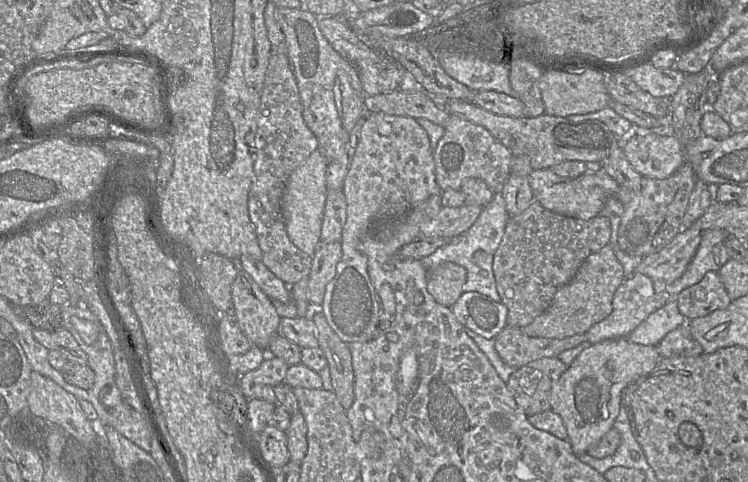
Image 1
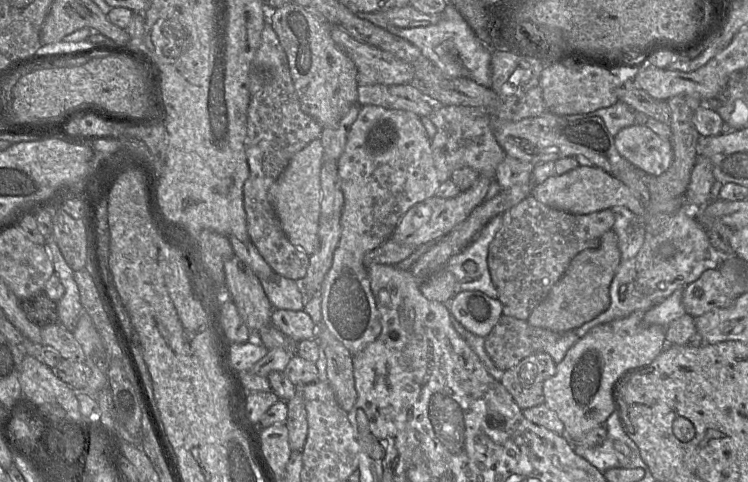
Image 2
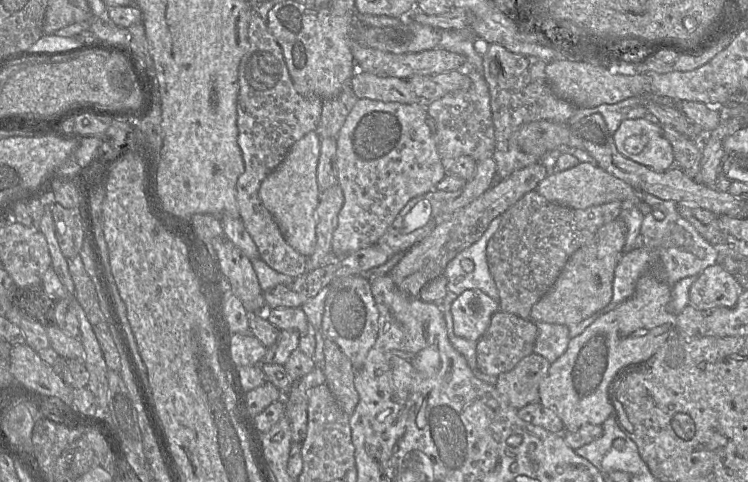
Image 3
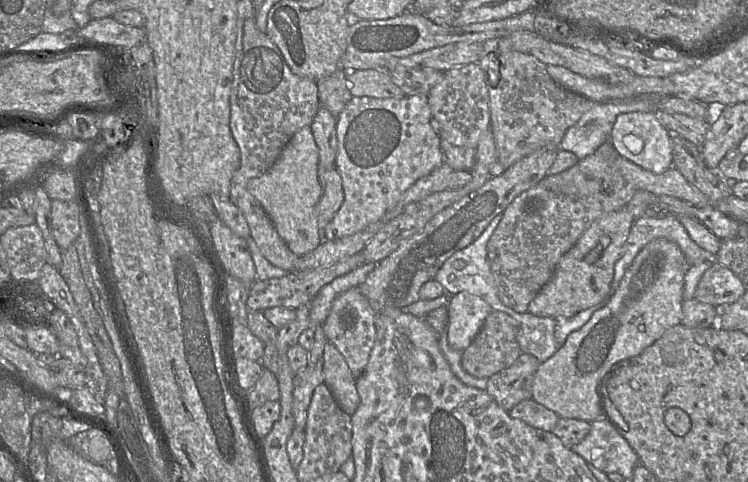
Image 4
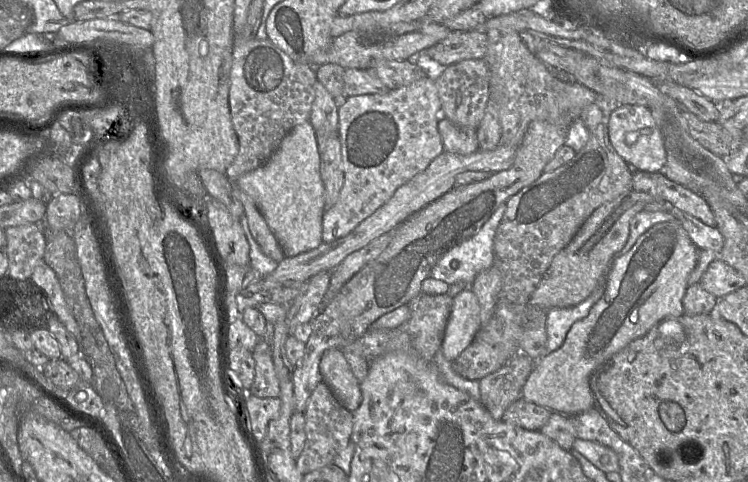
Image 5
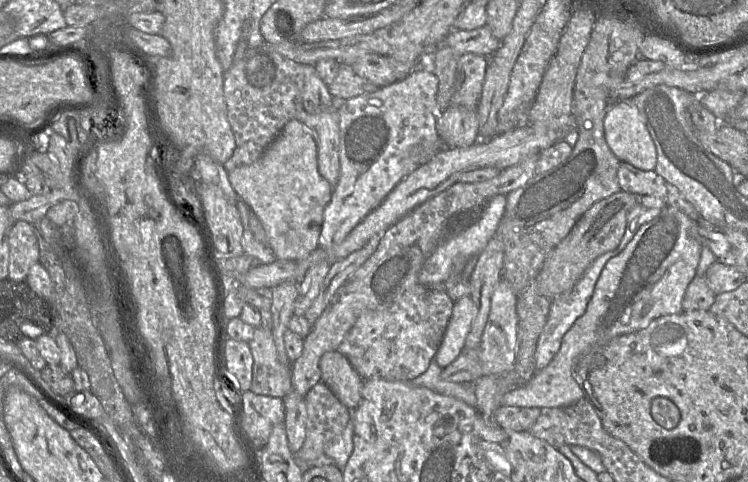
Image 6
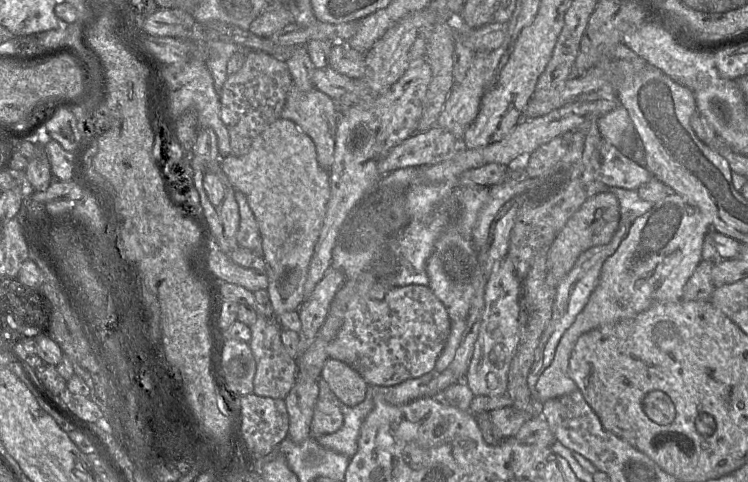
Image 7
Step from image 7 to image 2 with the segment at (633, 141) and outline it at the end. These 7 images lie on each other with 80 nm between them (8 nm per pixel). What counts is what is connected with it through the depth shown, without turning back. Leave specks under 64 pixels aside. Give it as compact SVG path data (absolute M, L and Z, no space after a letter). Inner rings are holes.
M634 124L621 129L614 139L618 153L634 166L653 176L660 176L673 161L670 140L646 126Z

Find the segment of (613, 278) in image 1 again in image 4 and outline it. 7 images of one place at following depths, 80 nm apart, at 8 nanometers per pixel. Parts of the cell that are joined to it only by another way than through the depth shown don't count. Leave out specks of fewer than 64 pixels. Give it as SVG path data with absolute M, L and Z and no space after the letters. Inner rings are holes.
M627 205L596 219L557 263L549 281L531 300L528 311L541 317L572 317L582 310L604 304L612 294L614 267L622 255L634 216Z

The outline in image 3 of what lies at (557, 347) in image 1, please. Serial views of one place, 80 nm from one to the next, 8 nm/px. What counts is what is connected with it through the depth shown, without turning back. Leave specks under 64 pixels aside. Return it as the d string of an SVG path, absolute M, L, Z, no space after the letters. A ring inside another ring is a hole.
M500 309L491 317L490 324L476 342L476 362L478 369L487 375L498 376L512 370L518 362L533 353L537 338L537 327L530 319L503 312Z

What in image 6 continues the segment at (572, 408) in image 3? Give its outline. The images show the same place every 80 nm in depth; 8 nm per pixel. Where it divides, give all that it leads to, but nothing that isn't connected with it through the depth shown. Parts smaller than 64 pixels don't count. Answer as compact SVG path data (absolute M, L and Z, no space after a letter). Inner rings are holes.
M666 205L655 218L640 226L626 247L607 261L585 312L565 333L560 349L551 362L544 369L535 371L526 384L506 393L501 405L551 409L576 403L585 398L583 389L573 375L574 364L581 354L619 335L641 330L655 318L681 312L685 291L696 276L700 261L702 245L693 237L693 228L697 222L677 208Z

